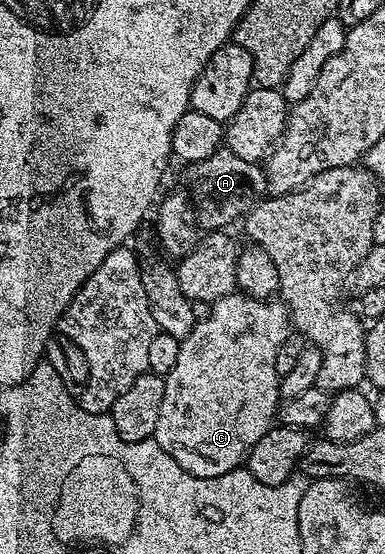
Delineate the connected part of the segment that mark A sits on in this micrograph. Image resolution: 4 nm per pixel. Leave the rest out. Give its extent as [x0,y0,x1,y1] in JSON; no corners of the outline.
[187,148,267,232]

